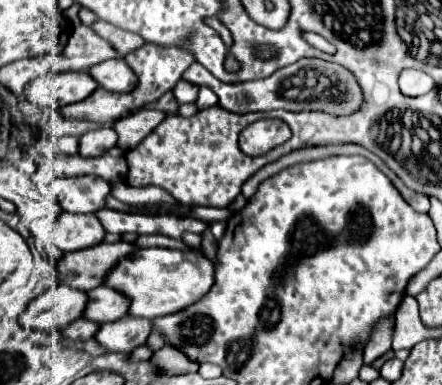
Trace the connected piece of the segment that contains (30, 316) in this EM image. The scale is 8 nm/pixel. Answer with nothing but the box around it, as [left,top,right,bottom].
[17,284,87,332]

